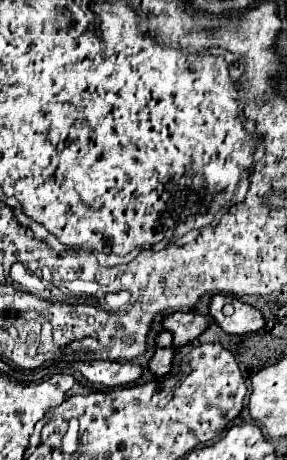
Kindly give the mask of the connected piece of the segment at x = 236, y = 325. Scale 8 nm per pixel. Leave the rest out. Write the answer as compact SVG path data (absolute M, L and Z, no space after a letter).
M214 295L210 301L208 315L214 317L216 325L226 333L246 335L264 327L264 317L252 305L246 305L230 295Z

